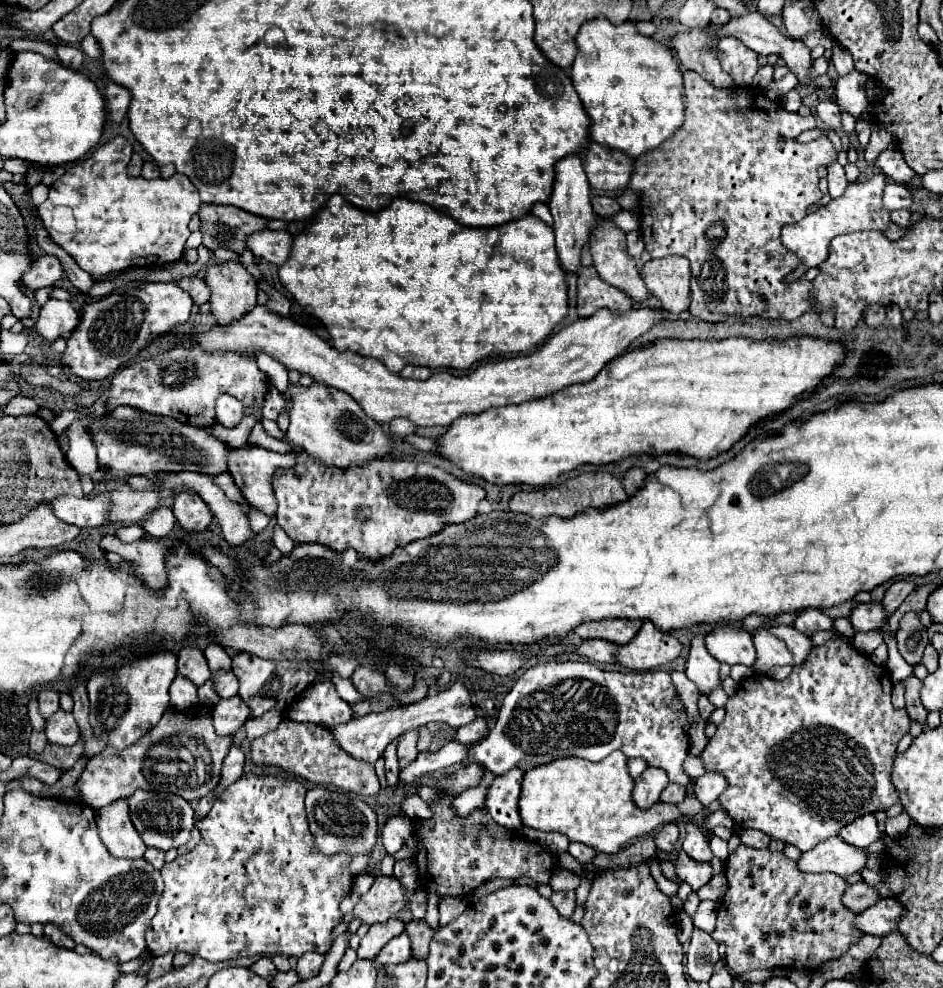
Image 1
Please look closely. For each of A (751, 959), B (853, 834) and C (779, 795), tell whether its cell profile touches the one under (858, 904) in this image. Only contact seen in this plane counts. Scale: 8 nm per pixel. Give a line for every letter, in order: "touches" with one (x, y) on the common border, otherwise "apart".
A: touches (844, 904)
B: apart
C: apart

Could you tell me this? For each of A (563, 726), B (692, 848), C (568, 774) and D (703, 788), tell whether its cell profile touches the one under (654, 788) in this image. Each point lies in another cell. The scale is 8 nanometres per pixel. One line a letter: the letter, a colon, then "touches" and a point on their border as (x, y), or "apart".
A: touches (661, 769)
B: apart
C: touches (635, 802)
D: apart

